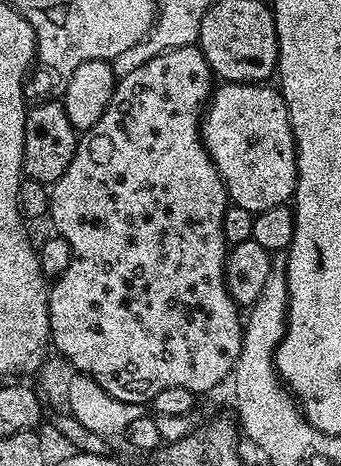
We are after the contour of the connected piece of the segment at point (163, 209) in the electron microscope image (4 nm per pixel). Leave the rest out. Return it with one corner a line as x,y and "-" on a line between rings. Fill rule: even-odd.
194,44
191,46
184,46
183,48
175,48
174,50
165,50
159,56
155,56
151,60
147,60
147,64
143,64
143,68
135,68
135,72
131,72
126,78
120,79
114,85
113,95
107,104
107,108
103,112
101,119
95,123
91,129
84,131
80,135
77,143
77,151
71,160
71,164
67,164
67,172
63,172
63,176
59,176
59,180
52,183
49,190
49,206
52,209
54,216
54,228
59,235
60,241
65,241
67,247
67,264
65,276
60,277
61,285
57,286
57,290
52,293
53,304
49,308
49,337
52,345
55,347
56,353
61,355
73,366
74,370
82,374
89,375
95,380
95,384
99,384
99,388
103,388
111,396
115,396
115,400
123,400
124,402
131,402
134,404
152,403
153,398
159,392
163,392
163,388
187,388
194,392
200,390
213,390
221,381
228,379
233,372
233,365
237,362
237,357
241,351
241,332
243,329
243,318
239,313
239,307
233,298
227,292
225,287
225,256
227,253
227,243
223,236
223,212
227,205
227,195
225,193
225,181
219,176
217,166
213,162
213,158
205,150
205,145
201,139
201,119
205,113
206,105
215,89
215,75
213,69
207,64
207,60
203,56
200,46

